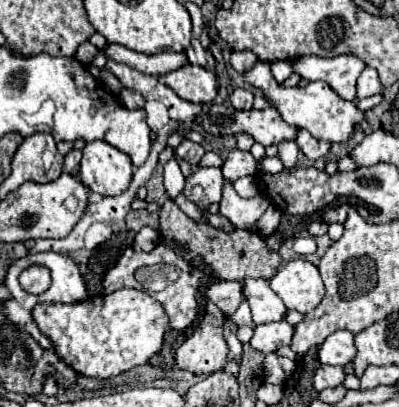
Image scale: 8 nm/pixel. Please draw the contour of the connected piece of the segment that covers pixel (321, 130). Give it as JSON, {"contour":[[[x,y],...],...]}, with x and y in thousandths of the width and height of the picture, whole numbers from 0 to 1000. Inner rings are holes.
{"contour":[[[644,147],[634,157],[634,167],[609,177],[604,187],[609,187],[614,206],[629,206],[629,211],[659,221],[664,241],[679,251],[684,265],[699,270],[704,290],[719,305],[734,305],[744,314],[764,314],[794,344],[865,349],[885,329],[885,314],[910,295],[910,280],[895,270],[895,260],[885,251],[855,251],[855,241],[845,241],[845,231],[835,231],[835,221],[825,216],[820,201],[794,197],[794,201],[774,201],[764,216],[754,216],[754,211],[719,216],[684,192],[679,157],[654,152],[654,147]]]}

